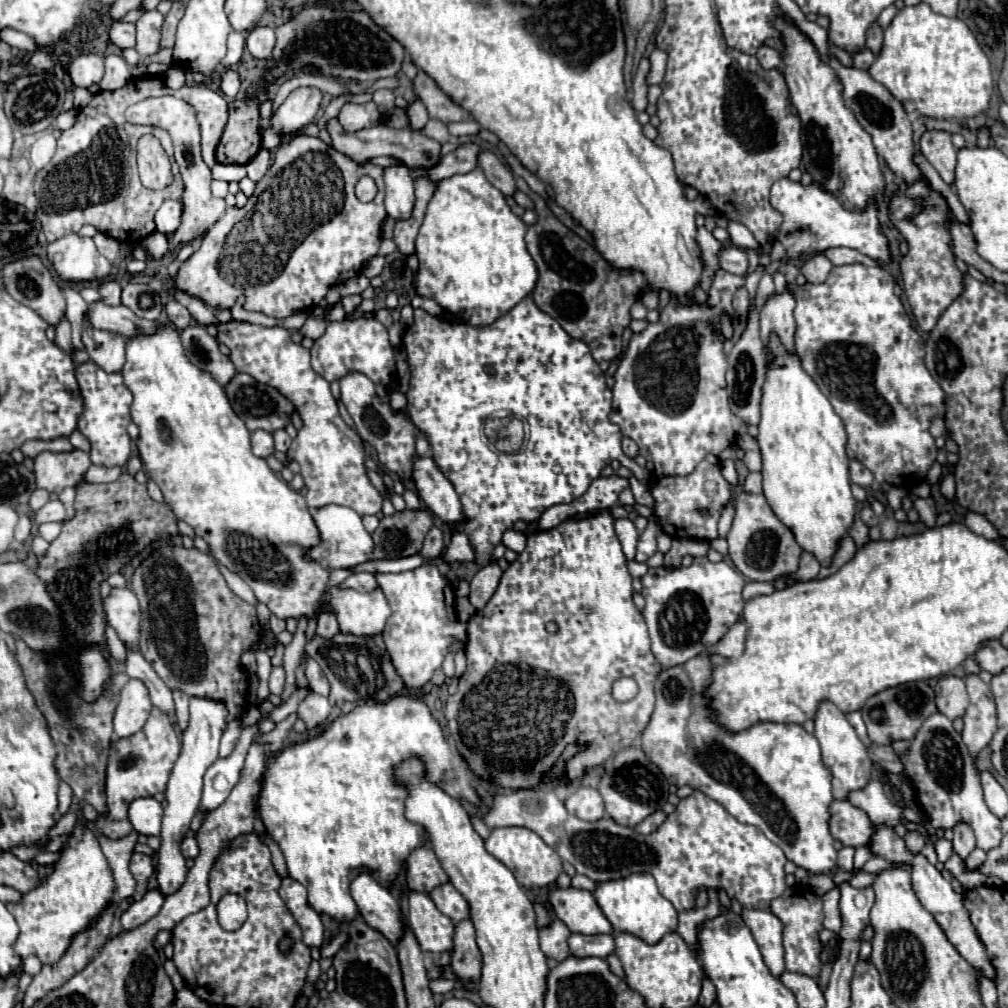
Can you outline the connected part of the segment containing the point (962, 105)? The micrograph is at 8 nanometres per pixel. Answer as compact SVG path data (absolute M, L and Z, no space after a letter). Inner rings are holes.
M924 2L898 10L868 72L902 102L906 112L916 110L930 118L974 118L988 110L992 94L990 60L974 34L960 18L936 14Z

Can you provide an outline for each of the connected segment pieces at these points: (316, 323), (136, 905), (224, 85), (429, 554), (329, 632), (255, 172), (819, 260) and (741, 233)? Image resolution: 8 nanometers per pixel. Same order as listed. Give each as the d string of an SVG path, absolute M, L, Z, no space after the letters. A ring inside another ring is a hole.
M308 318L306 324L300 328L300 334L312 338L312 340L318 340L318 336L322 336L326 330L326 320L322 318Z
M150 890L150 892L146 892L146 896L140 902L132 902L130 908L126 912L122 912L122 916L120 916L124 932L134 930L140 924L144 924L146 920L150 920L154 914L158 914L162 904L164 904L164 896L158 890Z
M226 70L226 72L222 74L220 90L222 90L230 100L236 98L236 94L238 94L238 90L240 90L240 76L238 76L236 70Z
M432 526L430 532L428 532L426 538L424 538L424 546L422 546L420 554L426 556L426 558L438 558L438 556L442 554L442 546L444 546L444 542L442 542L442 532L440 532L436 526Z
M330 608L324 610L324 612L318 616L318 628L316 628L316 632L318 632L320 636L324 636L324 638L332 638L332 636L338 632L338 620L336 620L336 616L330 612Z
M260 148L260 150L258 150L258 154L254 156L254 160L250 160L250 162L246 164L248 178L250 178L250 180L254 180L254 182L262 180L262 176L266 174L266 170L268 170L268 166L270 166L270 164L272 164L272 160L270 160L270 152L268 152L266 148Z
M822 254L808 258L806 264L802 266L802 274L806 276L806 280L808 280L810 284L820 284L820 282L824 282L830 270L832 270L832 262L830 262L826 256L822 256Z
M730 222L726 230L728 230L730 242L732 242L734 246L738 246L738 248L742 248L742 250L750 250L750 248L758 250L758 248L760 248L760 244L754 240L752 232L750 232L746 226L742 226L742 224L738 224L738 222Z

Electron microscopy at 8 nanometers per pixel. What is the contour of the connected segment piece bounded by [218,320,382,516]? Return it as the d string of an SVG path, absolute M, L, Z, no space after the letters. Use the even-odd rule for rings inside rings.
M240 320L218 324L218 342L230 348L230 360L238 372L250 374L258 382L278 388L278 392L282 392L302 416L304 428L292 440L288 458L296 460L302 468L300 474L308 486L308 506L314 510L326 504L342 504L354 508L360 516L380 512L382 496L370 484L364 470L364 442L340 418L330 384L312 370L310 350L292 342L290 330L282 326L268 328Z

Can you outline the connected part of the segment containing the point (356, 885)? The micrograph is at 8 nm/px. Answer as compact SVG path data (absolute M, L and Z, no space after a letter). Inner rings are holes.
M362 872L350 882L350 894L366 924L382 932L392 944L402 936L400 902L372 874Z

